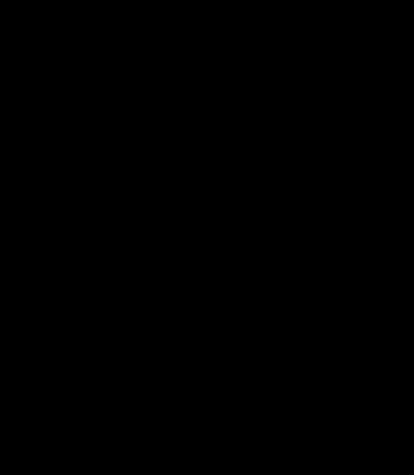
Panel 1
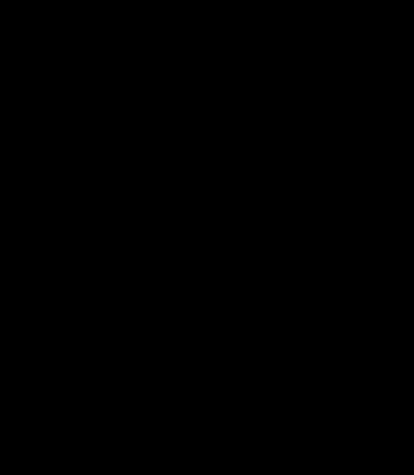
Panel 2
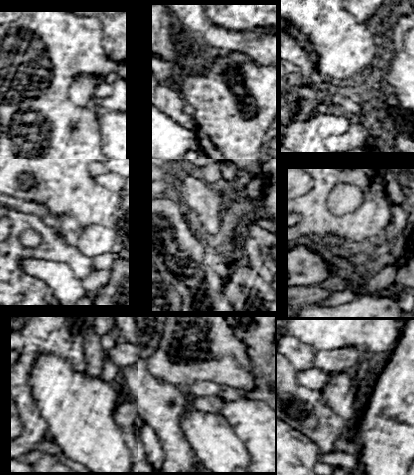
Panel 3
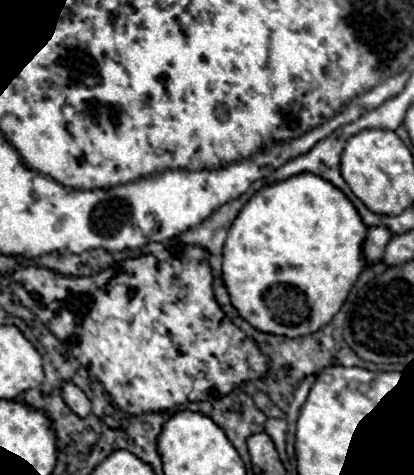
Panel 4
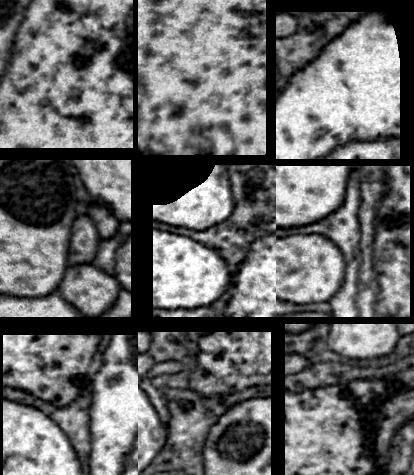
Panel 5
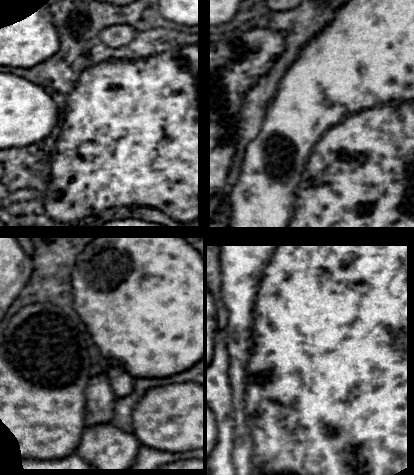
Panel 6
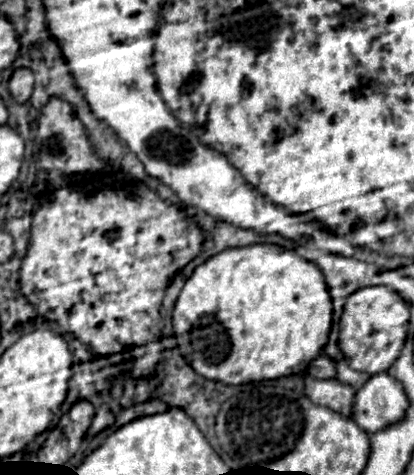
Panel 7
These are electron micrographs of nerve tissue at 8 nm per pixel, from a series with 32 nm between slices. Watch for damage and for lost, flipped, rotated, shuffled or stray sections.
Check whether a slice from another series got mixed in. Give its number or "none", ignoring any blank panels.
3

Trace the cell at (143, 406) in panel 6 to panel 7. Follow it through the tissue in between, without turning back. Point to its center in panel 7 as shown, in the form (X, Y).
(374, 321)

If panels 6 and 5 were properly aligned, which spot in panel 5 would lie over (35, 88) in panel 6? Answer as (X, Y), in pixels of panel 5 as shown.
(207, 252)

